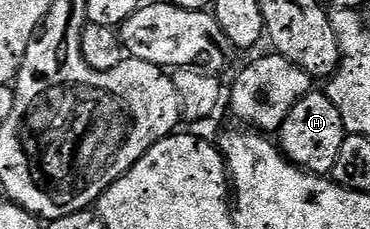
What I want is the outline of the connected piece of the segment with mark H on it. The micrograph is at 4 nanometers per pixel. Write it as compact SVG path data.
M311 92L283 120L279 131L279 145L282 154L300 170L322 176L332 175L335 160L339 160L339 148L343 148L346 131L343 116L325 92Z

